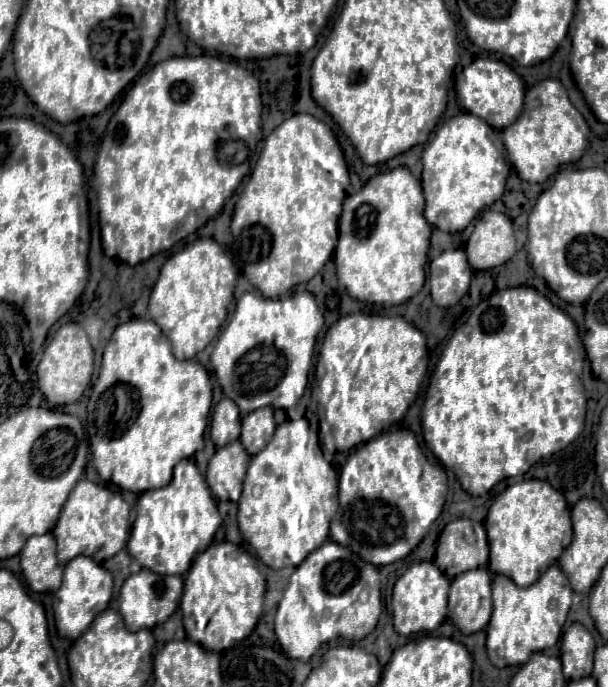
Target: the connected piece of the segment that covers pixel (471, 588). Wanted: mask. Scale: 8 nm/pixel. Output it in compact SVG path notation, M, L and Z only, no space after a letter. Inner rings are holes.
M482 568L462 572L452 580L448 616L464 634L474 634L488 624L492 614L490 582L490 572Z

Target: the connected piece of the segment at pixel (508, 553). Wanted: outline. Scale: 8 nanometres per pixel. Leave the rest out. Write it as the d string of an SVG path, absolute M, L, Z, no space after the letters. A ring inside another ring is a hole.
M524 480L508 486L494 500L486 516L486 532L490 544L490 570L512 578L520 586L528 586L540 578L544 568L560 558L560 552L568 546L568 540L572 540L570 506L548 482Z

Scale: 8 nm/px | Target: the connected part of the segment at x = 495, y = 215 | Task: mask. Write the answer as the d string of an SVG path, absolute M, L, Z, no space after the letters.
M482 212L466 244L470 266L474 270L488 270L504 264L514 254L516 238L512 232L512 220L502 212Z

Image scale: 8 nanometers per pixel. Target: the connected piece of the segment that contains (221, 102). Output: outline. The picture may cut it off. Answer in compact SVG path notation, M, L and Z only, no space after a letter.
M180 56L180 58L164 60L164 62L156 64L152 70L148 70L146 74L142 74L132 84L132 88L126 92L124 102L120 104L120 108L112 116L112 120L110 120L110 124L106 128L104 140L101 140L100 152L96 156L93 175L89 179L90 184L87 184L97 192L104 254L111 259L117 259L120 262L130 264L130 266L136 266L138 262L148 260L150 256L154 256L154 254L158 254L162 250L170 250L178 240L182 240L188 234L196 232L210 218L214 218L218 214L218 210L222 208L224 200L232 196L232 192L238 188L240 180L248 172L248 154L252 150L250 146L256 146L258 134L260 134L260 114L262 114L260 84L248 70L244 70L236 62L226 62L226 60L220 60L216 56Z

